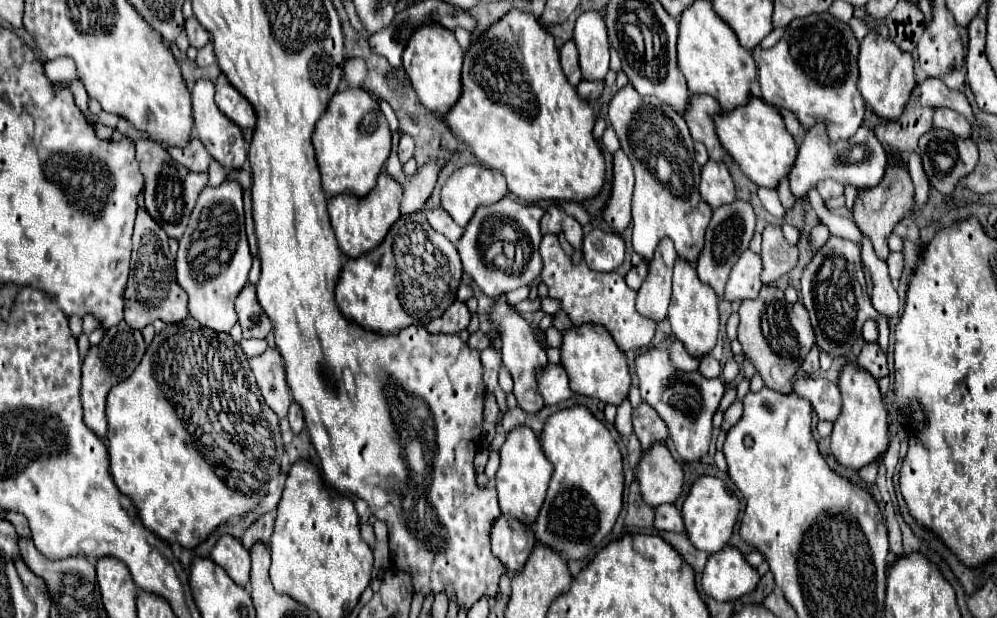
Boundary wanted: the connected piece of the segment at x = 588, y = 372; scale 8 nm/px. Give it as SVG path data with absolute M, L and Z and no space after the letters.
M587 323L565 331L561 345L561 363L569 375L569 383L575 393L595 397L609 405L619 405L623 399L627 399L627 393L631 389L627 359L603 325Z

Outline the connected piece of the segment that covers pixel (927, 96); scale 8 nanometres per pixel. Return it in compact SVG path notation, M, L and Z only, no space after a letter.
M927 79L921 85L917 85L915 91L913 91L913 95L911 95L911 99L919 99L919 91L921 91L921 103L923 105L929 105L929 107L931 105L935 105L935 107L951 107L957 113L965 115L973 123L973 127L979 125L975 121L973 111L971 111L969 103L967 103L967 99L965 99L965 95L961 91L951 91L949 87L945 87L937 79Z

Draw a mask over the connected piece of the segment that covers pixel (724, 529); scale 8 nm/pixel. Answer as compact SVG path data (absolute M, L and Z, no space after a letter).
M699 477L693 483L693 487L683 503L683 509L681 509L689 541L705 553L721 551L727 545L727 541L731 539L731 533L733 533L733 527L735 527L735 521L739 515L739 507L741 507L739 499L723 485L721 479Z

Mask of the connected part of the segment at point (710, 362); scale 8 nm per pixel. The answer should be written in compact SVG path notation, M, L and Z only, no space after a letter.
M705 355L699 361L699 373L709 377L709 379L717 379L721 375L721 365L719 365L719 361L713 355Z

